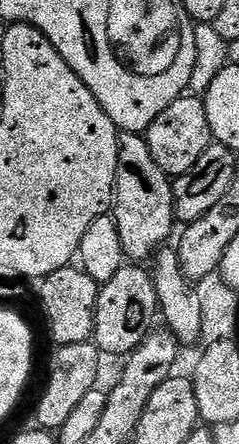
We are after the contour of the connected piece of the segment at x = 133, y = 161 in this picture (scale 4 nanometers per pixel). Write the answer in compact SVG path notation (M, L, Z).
M120 133L113 217L120 233L121 248L132 263L146 263L146 258L147 261L154 259L168 245L167 237L177 226L172 183L172 179L157 168L157 160L153 160L153 152L149 152L143 134Z

